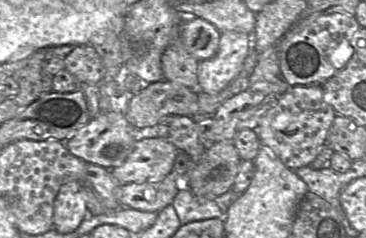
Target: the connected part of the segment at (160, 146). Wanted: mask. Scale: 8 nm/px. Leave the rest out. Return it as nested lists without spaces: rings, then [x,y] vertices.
[[[161,138],[136,141],[124,162],[111,170],[119,184],[157,182],[173,172],[179,149]]]

